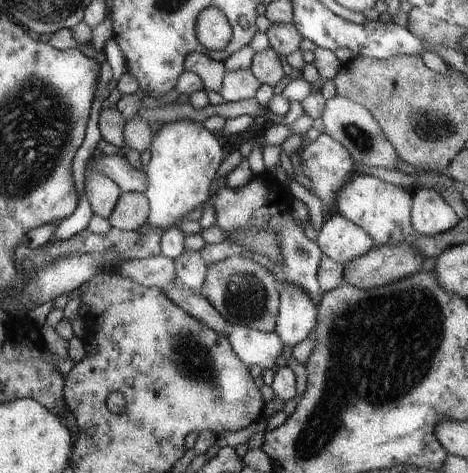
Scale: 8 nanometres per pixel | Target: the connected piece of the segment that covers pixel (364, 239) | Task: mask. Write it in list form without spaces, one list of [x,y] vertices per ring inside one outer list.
[[[341,214],[333,215],[322,223],[314,239],[322,255],[342,267],[348,261],[365,255],[375,245],[371,237]]]

